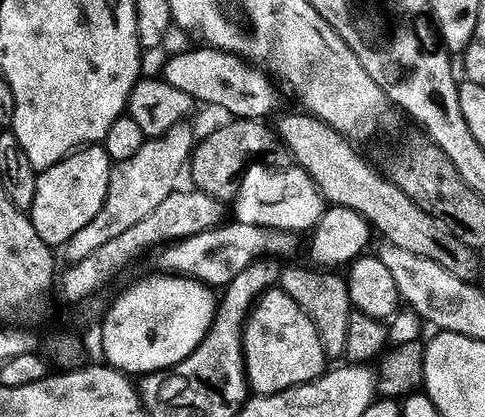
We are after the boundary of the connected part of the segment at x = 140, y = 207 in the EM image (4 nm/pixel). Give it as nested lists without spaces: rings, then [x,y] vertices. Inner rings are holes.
[[[182,123],[168,129],[162,137],[148,138],[143,147],[139,147],[139,151],[131,155],[131,159],[123,159],[114,164],[107,183],[107,199],[99,215],[95,215],[95,219],[91,219],[91,223],[87,223],[83,231],[75,231],[75,235],[71,235],[71,239],[63,247],[63,253],[69,256],[70,262],[82,260],[95,247],[106,243],[107,239],[134,226],[178,188],[177,176],[181,173],[181,164],[184,166],[190,160],[195,146],[195,138],[193,139],[193,133],[187,126],[188,124]]]

